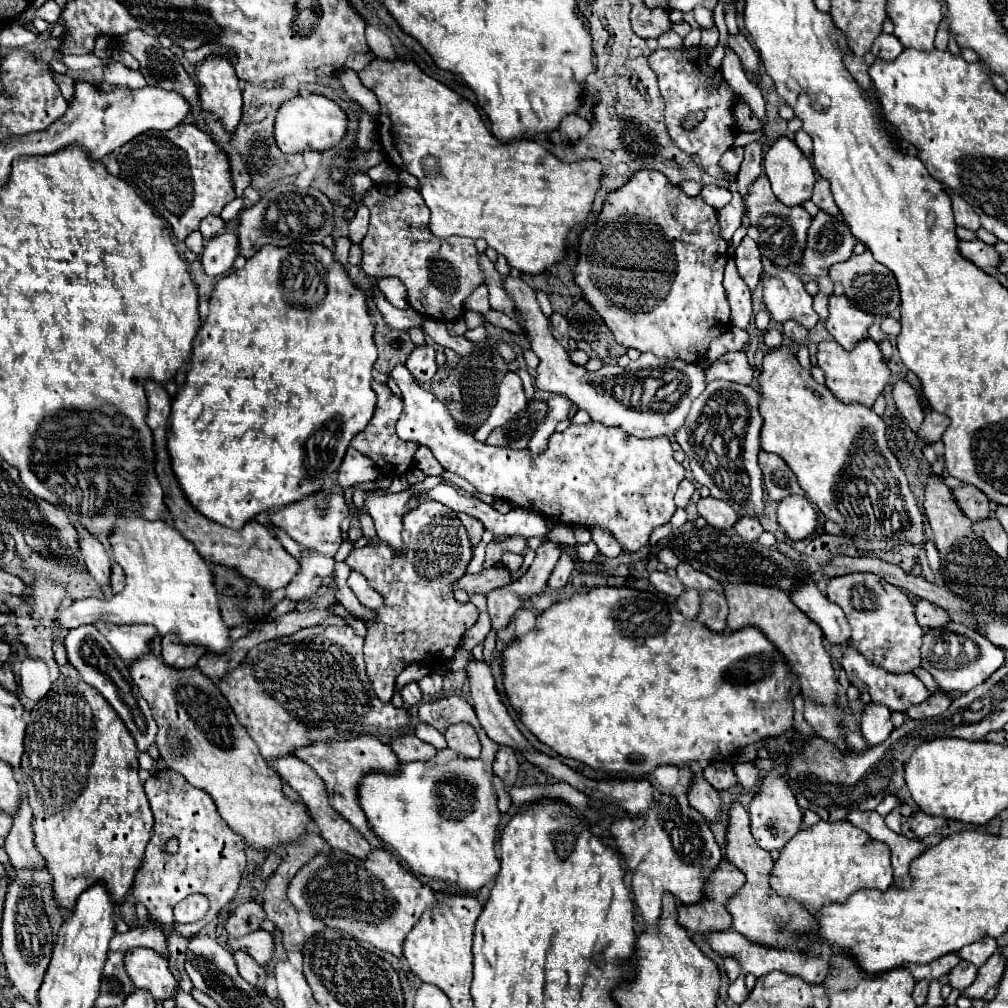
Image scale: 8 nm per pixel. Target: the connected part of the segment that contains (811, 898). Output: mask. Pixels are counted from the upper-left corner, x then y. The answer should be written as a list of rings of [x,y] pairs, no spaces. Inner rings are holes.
[[[820,821],[808,829],[798,831],[790,843],[780,851],[780,859],[776,861],[770,877],[770,887],[786,897],[802,903],[810,911],[820,911],[822,907],[830,903],[844,903],[854,891],[858,889],[878,889],[886,891],[892,885],[892,863],[890,863],[890,847],[882,841],[870,839],[870,835],[858,827],[854,827],[850,821]]]

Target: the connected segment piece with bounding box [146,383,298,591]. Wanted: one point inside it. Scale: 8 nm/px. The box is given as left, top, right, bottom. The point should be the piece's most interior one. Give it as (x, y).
(254, 551)

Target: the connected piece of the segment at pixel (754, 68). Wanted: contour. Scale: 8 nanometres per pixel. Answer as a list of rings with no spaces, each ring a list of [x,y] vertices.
[[[744,35],[738,37],[728,37],[728,45],[738,53],[744,69],[752,75],[752,79],[756,81],[756,85],[760,85],[760,57],[754,51],[754,47],[746,41]]]

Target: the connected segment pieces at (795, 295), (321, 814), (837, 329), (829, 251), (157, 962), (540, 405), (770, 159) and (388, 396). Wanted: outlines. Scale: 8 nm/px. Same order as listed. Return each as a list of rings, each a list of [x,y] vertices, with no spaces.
[[[764,256],[761,261],[764,268],[764,303],[770,317],[778,323],[794,319],[806,329],[812,329],[820,321],[820,317],[812,307],[814,297],[804,289],[804,281],[788,269],[774,267]]]
[[[290,755],[290,757],[282,757],[282,759],[274,761],[274,763],[272,763],[272,769],[276,769],[278,775],[280,775],[284,781],[288,781],[288,785],[290,785],[296,793],[300,793],[304,805],[310,809],[310,815],[312,815],[314,823],[318,825],[322,837],[326,839],[326,843],[328,843],[332,849],[340,849],[340,851],[344,851],[344,853],[348,853],[348,855],[354,855],[354,857],[358,857],[358,859],[366,859],[366,855],[372,851],[370,843],[368,843],[366,839],[362,839],[360,831],[356,831],[354,827],[350,827],[350,823],[348,823],[342,815],[338,815],[338,811],[334,811],[334,809],[330,807],[330,801],[328,801],[328,795],[326,795],[326,787],[324,787],[324,783],[318,779],[318,775],[314,775],[314,769],[312,769],[308,763],[302,763],[302,759]]]
[[[844,295],[830,297],[830,317],[826,319],[826,329],[844,349],[856,347],[864,337],[868,337],[868,329],[872,325],[874,317],[854,307]]]
[[[818,211],[808,229],[806,251],[798,263],[798,271],[808,277],[814,277],[814,279],[824,277],[832,265],[850,259],[852,251],[854,251],[854,235],[852,235],[848,223],[842,221],[842,215],[834,217],[834,215],[826,215],[826,211]]]
[[[134,947],[124,953],[124,967],[134,987],[150,991],[158,1001],[164,1001],[176,993],[178,983],[170,973],[166,959],[156,951],[148,947]]]
[[[532,399],[518,415],[514,415],[506,425],[494,429],[486,439],[488,445],[500,445],[510,449],[524,449],[532,439],[536,425],[548,415],[548,403]]]
[[[778,137],[772,147],[764,155],[764,173],[768,175],[772,183],[774,195],[788,207],[802,205],[812,195],[812,187],[816,181],[816,171],[810,163],[810,159],[798,149],[798,145],[788,137]]]
[[[374,381],[372,383],[372,389],[378,397],[378,403],[376,403],[376,411],[374,411],[374,417],[370,419],[370,423],[364,427],[364,431],[360,431],[354,439],[352,439],[352,447],[358,449],[362,455],[370,457],[378,469],[386,475],[404,475],[412,465],[414,465],[414,451],[418,447],[418,443],[410,443],[410,441],[402,441],[398,435],[396,435],[396,423],[400,419],[400,413],[402,413],[402,401],[388,389],[388,385],[384,383],[378,383]]]

